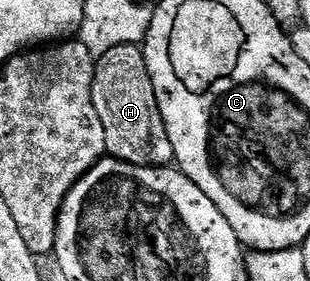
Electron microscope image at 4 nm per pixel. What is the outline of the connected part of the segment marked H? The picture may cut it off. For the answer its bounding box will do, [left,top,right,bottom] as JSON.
[92,43,174,167]

